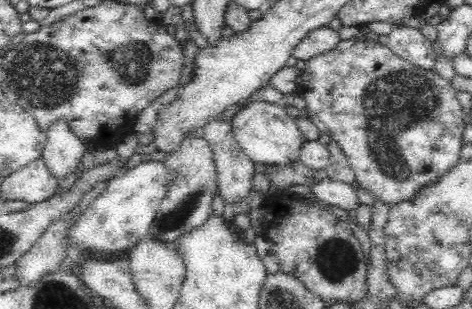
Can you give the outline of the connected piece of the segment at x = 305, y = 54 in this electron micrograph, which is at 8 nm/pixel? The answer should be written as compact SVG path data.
M328 25L323 26L304 37L293 50L292 56L306 62L312 57L332 50L341 40L337 30Z

